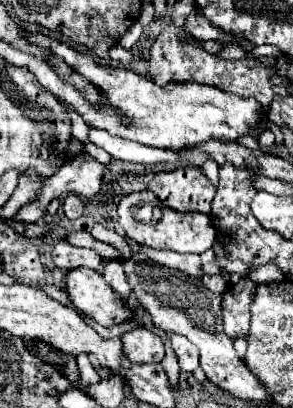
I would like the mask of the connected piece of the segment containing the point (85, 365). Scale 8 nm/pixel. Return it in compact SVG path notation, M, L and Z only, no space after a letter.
M82 353L76 357L80 370L80 388L88 387L101 381L99 374L92 367L88 354Z

